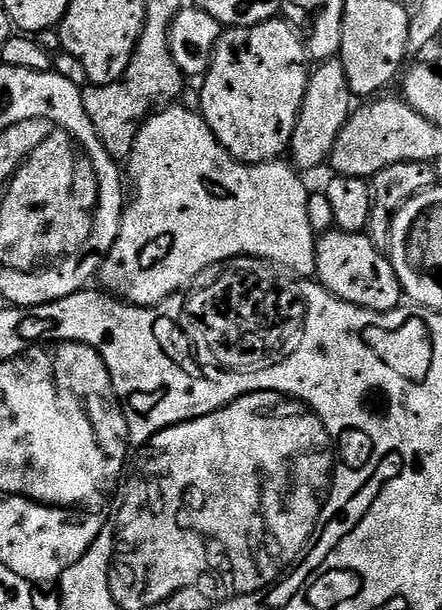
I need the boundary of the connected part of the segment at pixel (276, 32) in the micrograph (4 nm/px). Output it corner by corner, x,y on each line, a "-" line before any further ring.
273,20
270,22
263,22
257,26
238,26
235,28
228,28
220,35
220,43
216,45
216,51
212,57
212,63
208,69
208,73
202,79
204,87
200,90
200,106
198,105
199,113
203,114
204,119
208,122
208,127
214,132
214,136
220,143
229,150
234,158
239,162
271,162
279,159
280,154
289,149
292,145
292,133
296,127
296,121
300,115
302,108
302,100
308,91
308,75
310,73
310,59
306,51
304,51
304,43
300,40
300,35
288,25
284,20

